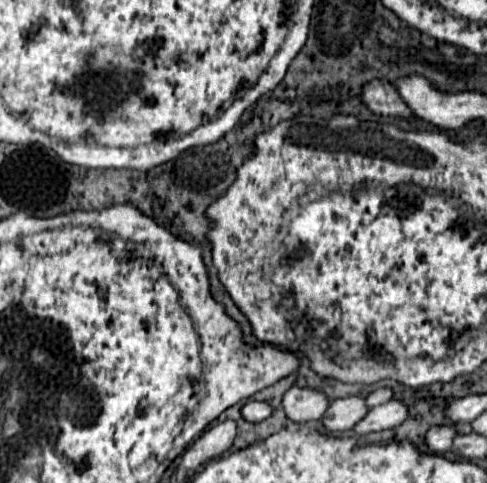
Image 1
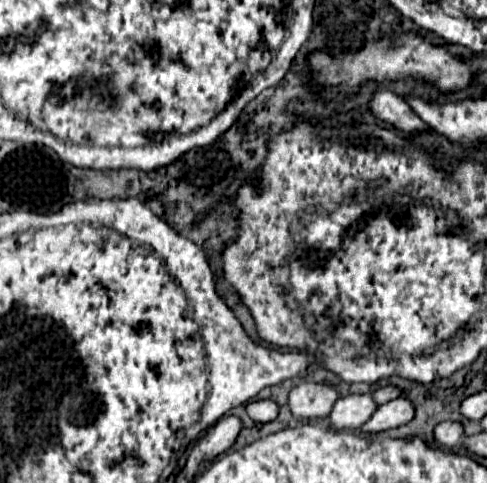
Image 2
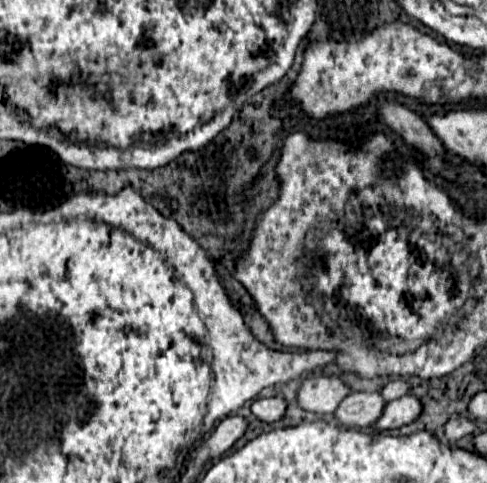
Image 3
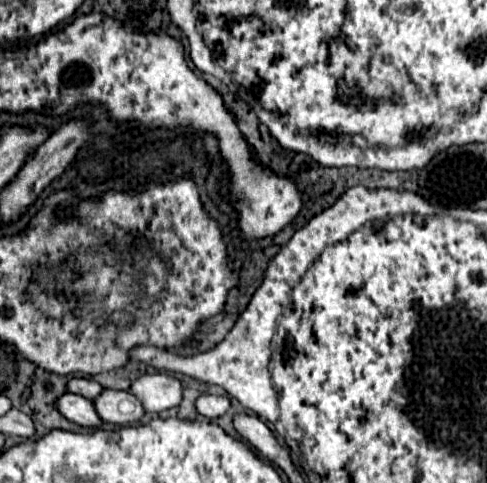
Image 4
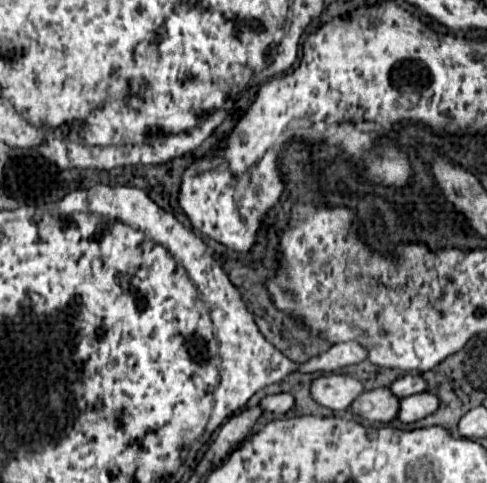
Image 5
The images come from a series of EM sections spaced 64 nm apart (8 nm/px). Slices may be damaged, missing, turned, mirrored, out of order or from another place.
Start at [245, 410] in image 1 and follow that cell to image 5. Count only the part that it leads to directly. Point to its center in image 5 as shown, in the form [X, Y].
[282, 404]

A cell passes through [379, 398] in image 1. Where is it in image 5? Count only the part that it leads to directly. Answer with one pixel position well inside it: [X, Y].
[407, 386]

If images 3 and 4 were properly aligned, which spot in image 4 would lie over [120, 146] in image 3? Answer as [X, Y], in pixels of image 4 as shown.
[366, 146]

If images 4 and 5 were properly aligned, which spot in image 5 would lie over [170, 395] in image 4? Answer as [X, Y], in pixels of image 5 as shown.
[316, 395]

